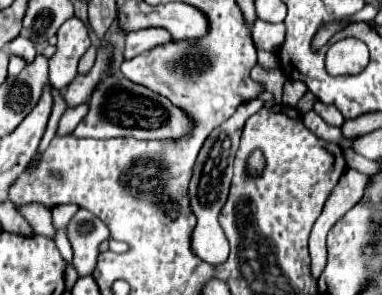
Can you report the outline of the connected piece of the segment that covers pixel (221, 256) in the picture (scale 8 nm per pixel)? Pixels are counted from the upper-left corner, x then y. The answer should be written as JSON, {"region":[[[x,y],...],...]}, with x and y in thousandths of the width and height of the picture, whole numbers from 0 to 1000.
{"region":[[[665,336],[652,349],[636,349],[620,363],[620,376],[610,383],[610,397],[599,397],[594,410],[584,410],[573,431],[563,431],[552,444],[552,458],[537,471],[510,566],[505,566],[505,607],[495,627],[495,675],[500,675],[500,708],[516,736],[516,769],[505,783],[505,851],[516,858],[516,871],[526,871],[542,892],[573,898],[597,875],[602,837],[589,810],[589,790],[568,749],[568,729],[579,715],[579,702],[589,695],[594,654],[599,654],[599,627],[605,627],[605,593],[610,593],[610,539],[615,539],[615,512],[626,492],[626,464],[636,444],[641,410],[688,363],[691,346],[681,336]]]}

